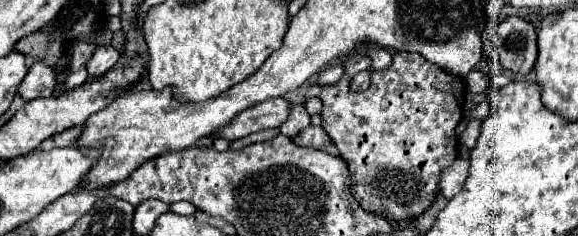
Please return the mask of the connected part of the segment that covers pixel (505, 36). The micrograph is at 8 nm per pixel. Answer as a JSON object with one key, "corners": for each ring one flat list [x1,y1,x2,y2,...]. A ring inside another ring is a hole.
{"corners":[[507,18,497,30,497,50,503,68,515,74,527,74,537,60,537,30,523,18]]}

